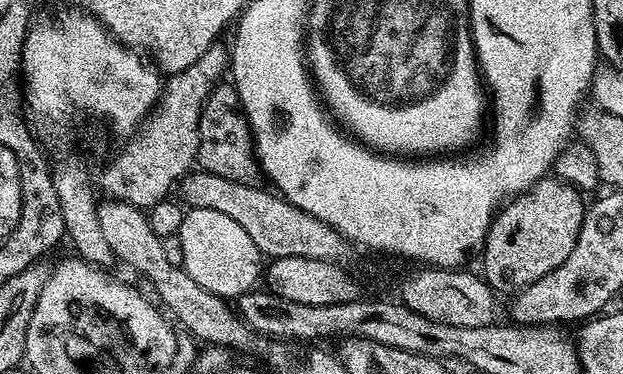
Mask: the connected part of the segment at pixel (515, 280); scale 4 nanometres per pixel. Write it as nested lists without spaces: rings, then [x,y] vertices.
[[[546,178],[531,186],[526,192],[514,196],[498,211],[485,236],[485,272],[483,279],[498,294],[516,294],[531,282],[539,282],[543,274],[551,274],[555,266],[563,266],[583,226],[587,207],[582,193],[566,180]]]

